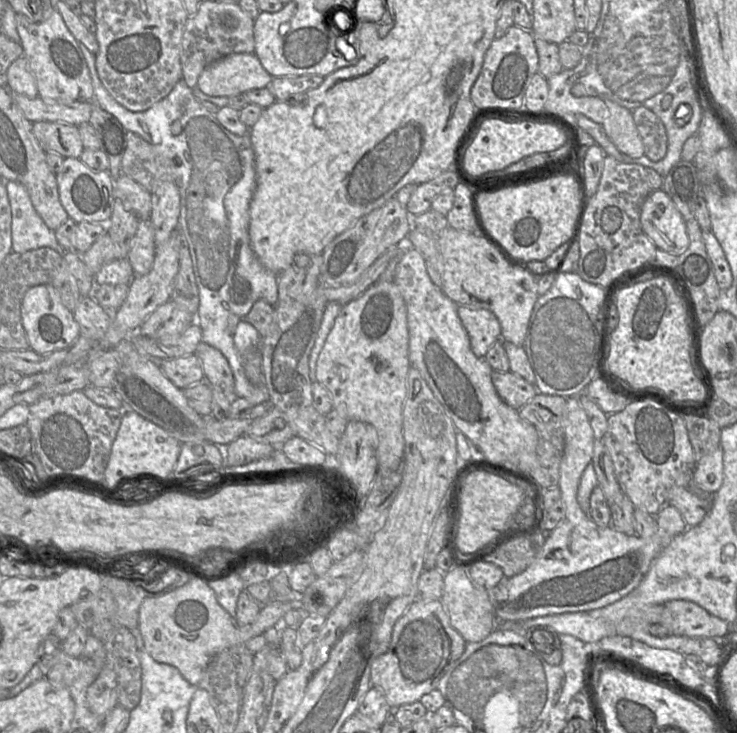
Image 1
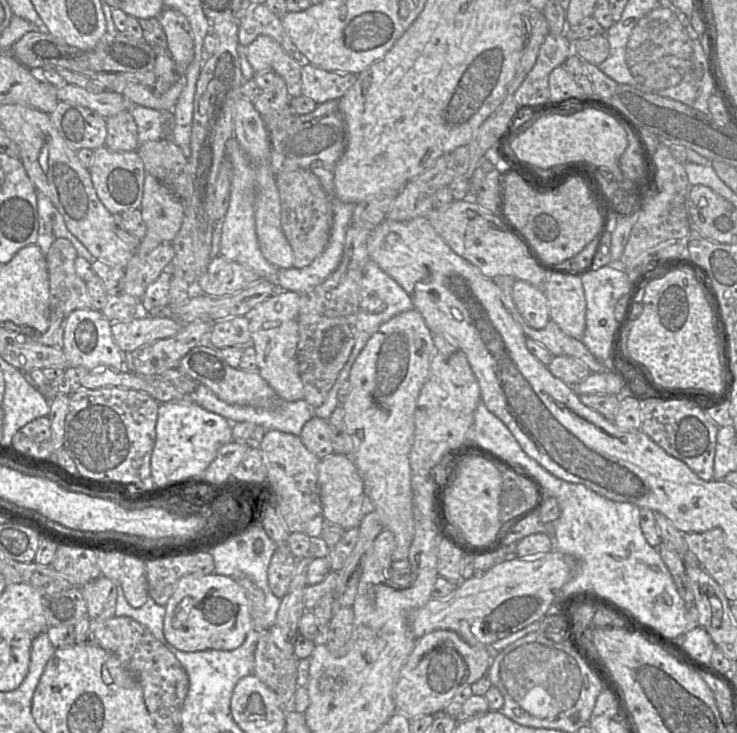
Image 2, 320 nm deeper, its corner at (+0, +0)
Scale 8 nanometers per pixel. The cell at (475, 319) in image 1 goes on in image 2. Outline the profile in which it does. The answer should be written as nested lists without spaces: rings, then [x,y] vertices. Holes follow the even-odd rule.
[[[516,280],[513,284],[512,298],[528,326],[542,329],[550,321],[547,298],[541,288]]]

